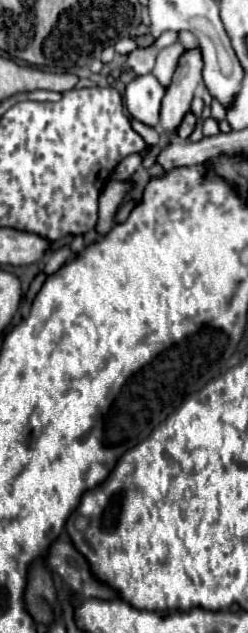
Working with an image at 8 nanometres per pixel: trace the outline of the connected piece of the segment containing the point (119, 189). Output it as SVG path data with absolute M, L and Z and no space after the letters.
M109 181L105 185L105 189L101 191L101 195L99 195L99 223L97 223L99 235L103 235L111 229L113 215L127 191L131 191L131 185L125 181Z

